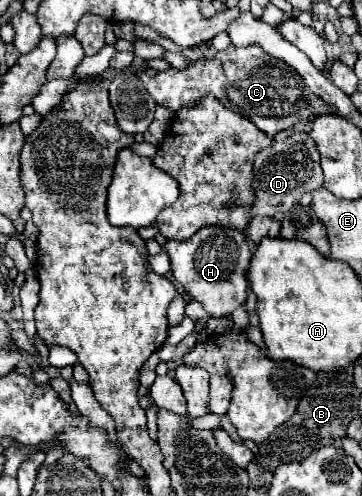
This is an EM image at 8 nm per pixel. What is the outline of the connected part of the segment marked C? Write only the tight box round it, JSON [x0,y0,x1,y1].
[138,46,336,136]

